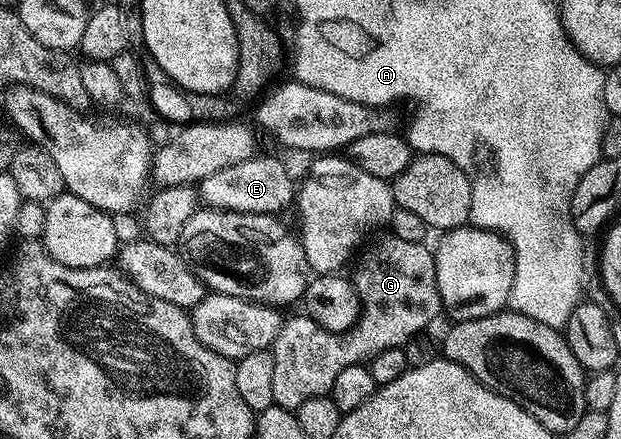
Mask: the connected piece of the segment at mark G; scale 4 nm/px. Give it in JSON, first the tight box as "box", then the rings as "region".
{"box":[272,237,443,412],"region":[[[388,237],[375,247],[368,247],[361,252],[362,260],[352,274],[360,304],[360,314],[352,329],[332,333],[305,313],[283,322],[272,348],[275,407],[297,412],[304,401],[329,395],[332,381],[336,381],[336,376],[348,369],[348,365],[366,365],[384,350],[405,348],[413,335],[420,334],[438,314],[443,314],[434,251],[428,249],[425,242]]]}

